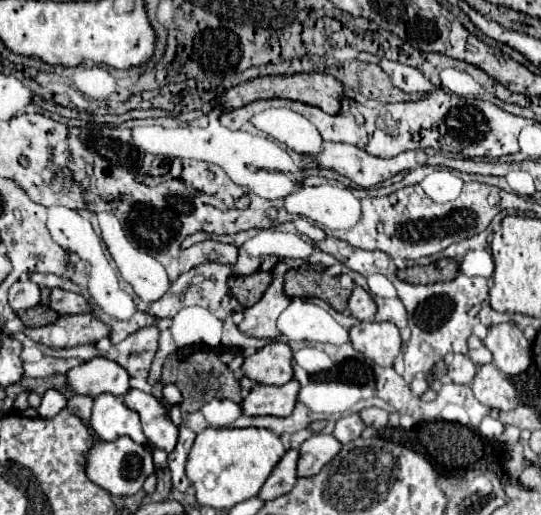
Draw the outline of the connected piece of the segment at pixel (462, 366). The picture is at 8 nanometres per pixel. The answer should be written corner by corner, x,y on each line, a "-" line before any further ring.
453,355
453,361
449,365
448,376
451,377
453,383
461,383
461,385
469,385
475,377
477,365
467,357
467,355

